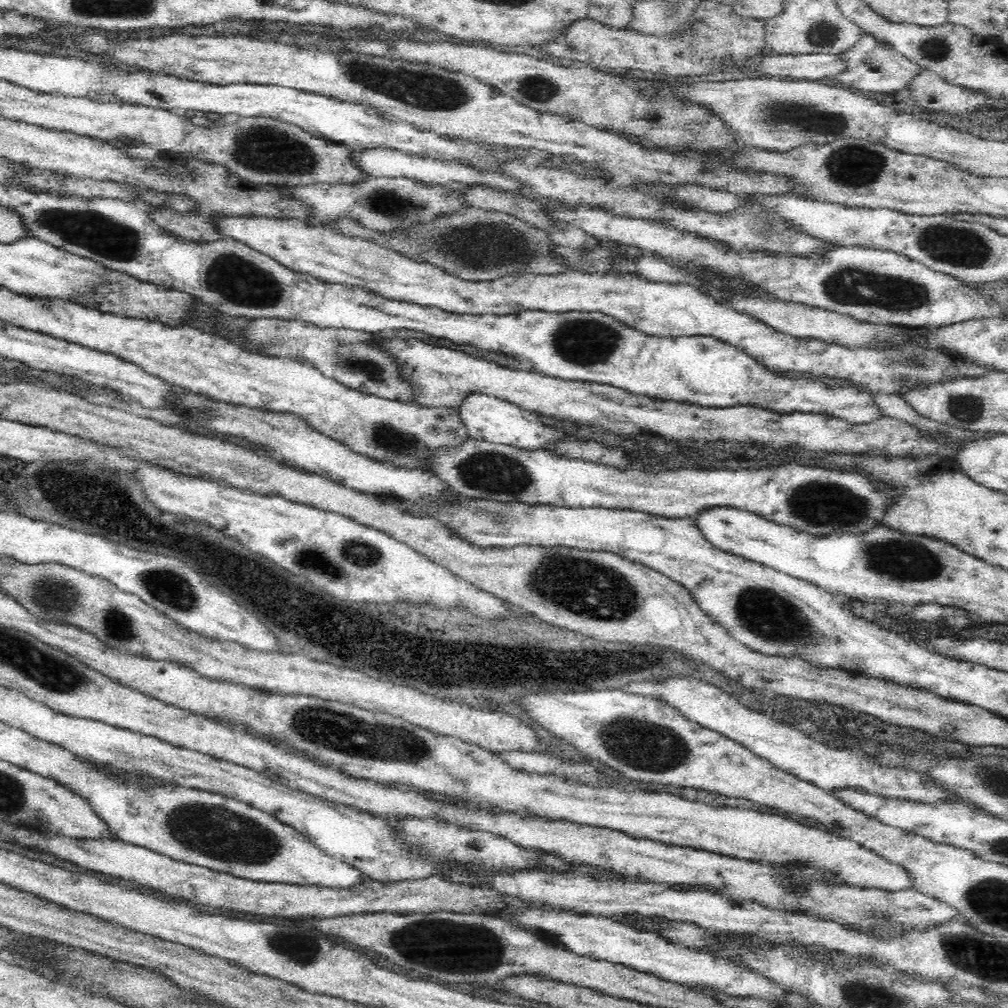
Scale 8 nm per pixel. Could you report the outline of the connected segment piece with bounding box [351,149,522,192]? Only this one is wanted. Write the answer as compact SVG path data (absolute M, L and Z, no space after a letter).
M368 149L363 151L352 150L353 160L358 168L365 170L369 176L378 177L402 177L416 179L423 182L435 182L435 184L453 184L454 182L461 182L461 184L483 184L484 186L499 186L506 192L512 190L521 190L522 183L518 183L514 177L508 177L500 173L492 171L480 171L470 165L458 163L458 161L442 161L440 159L432 159L430 157L422 157L410 155L408 153L400 152L392 149Z

